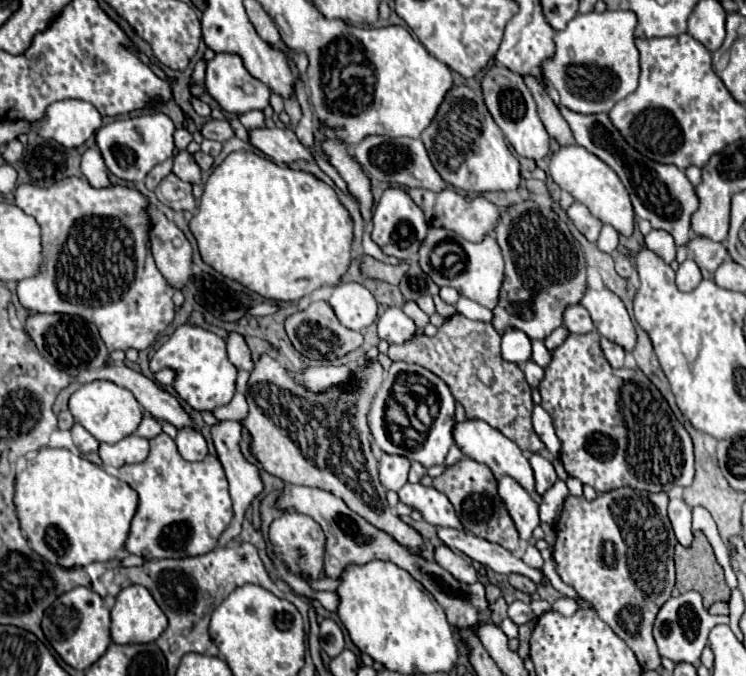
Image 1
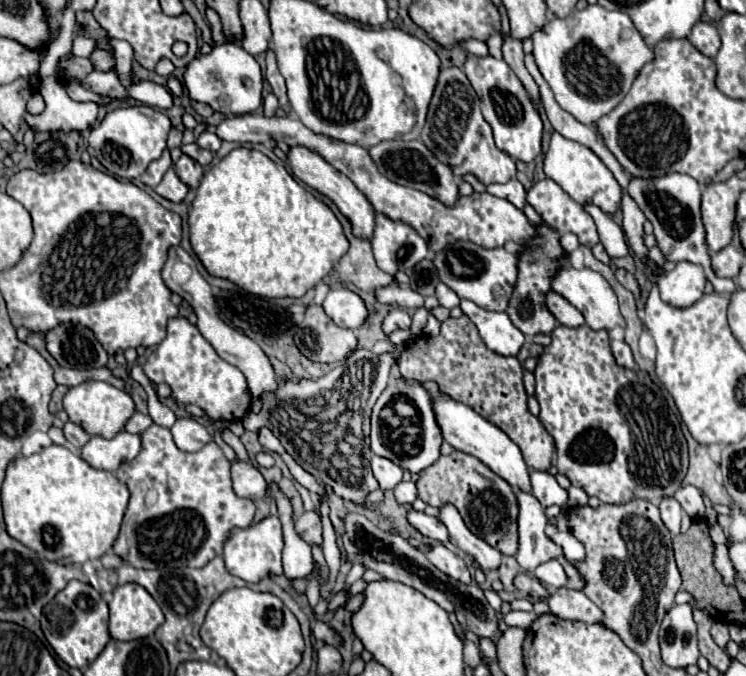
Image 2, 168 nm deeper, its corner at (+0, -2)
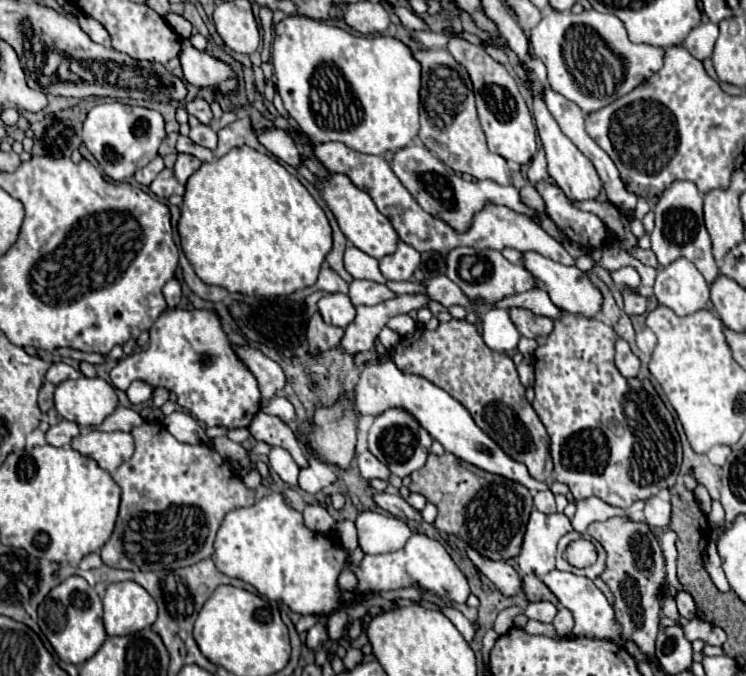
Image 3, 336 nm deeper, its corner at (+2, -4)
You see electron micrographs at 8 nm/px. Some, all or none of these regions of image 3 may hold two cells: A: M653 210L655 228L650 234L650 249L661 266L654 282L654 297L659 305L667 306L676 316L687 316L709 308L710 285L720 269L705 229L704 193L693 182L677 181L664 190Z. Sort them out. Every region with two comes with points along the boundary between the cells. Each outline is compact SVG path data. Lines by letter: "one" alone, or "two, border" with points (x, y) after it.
A: two, border (661, 267), (678, 257), (684, 257), (710, 284)

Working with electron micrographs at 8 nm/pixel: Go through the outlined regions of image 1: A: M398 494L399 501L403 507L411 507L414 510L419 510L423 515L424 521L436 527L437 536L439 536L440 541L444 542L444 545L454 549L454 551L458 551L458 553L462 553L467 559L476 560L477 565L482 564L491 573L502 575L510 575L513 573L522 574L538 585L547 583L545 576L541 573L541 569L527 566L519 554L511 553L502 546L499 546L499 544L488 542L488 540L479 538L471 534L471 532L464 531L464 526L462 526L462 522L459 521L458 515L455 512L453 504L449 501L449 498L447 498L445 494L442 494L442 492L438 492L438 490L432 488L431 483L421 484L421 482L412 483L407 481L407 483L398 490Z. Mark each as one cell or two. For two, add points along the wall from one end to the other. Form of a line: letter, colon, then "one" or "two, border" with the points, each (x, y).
A: two, border (436, 527), (453, 527), (463, 531)

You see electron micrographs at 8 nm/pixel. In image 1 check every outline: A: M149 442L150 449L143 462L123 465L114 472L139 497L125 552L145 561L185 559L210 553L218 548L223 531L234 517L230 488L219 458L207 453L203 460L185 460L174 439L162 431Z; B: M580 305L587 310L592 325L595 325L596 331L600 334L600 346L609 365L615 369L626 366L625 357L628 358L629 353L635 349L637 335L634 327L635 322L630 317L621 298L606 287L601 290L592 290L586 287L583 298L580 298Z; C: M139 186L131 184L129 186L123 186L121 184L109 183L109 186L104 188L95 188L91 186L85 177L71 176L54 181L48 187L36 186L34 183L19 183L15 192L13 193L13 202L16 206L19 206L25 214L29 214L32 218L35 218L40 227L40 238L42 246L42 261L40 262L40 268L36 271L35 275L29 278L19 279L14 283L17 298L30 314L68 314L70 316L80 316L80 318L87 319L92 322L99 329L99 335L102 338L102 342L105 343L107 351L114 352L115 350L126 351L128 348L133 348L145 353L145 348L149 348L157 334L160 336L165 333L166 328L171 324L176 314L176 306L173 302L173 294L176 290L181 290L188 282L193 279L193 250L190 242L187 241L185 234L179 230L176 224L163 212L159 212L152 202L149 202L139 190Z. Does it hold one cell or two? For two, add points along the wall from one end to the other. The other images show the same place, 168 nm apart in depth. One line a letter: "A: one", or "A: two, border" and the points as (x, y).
A: one
B: two, border (600, 337), (604, 336), (614, 341), (628, 354)
C: two, border (151, 204), (147, 209), (151, 221), (151, 254), (154, 264), (166, 282), (176, 289)

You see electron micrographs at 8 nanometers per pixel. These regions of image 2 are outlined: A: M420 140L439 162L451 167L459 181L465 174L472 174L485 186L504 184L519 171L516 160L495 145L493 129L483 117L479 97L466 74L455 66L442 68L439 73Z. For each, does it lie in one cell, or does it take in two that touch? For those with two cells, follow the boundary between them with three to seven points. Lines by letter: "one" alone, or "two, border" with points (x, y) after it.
A: one

